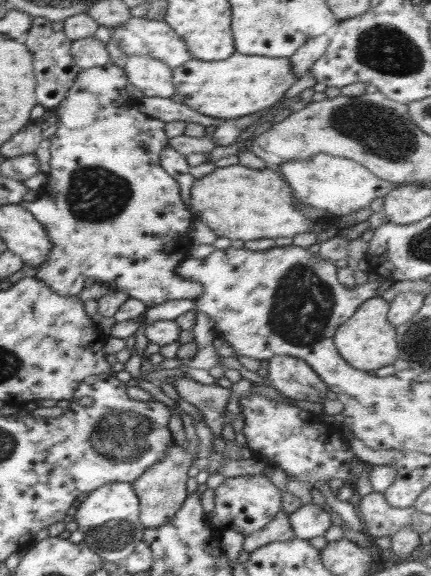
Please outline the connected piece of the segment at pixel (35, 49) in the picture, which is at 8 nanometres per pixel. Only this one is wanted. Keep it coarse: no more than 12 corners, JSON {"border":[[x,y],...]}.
{"border":[[34,17],[23,41],[36,100],[51,113],[82,69],[72,41]]}

